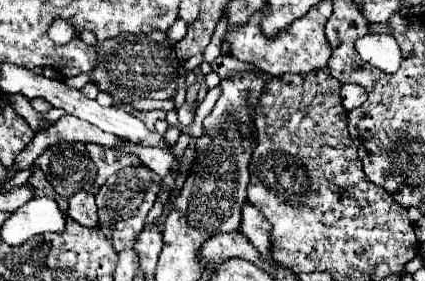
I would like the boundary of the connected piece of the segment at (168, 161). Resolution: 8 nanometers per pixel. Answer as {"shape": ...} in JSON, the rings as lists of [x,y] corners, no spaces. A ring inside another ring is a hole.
{"shape":[[[123,144],[127,148],[127,152],[135,152],[143,164],[147,168],[151,168],[155,174],[159,174],[161,178],[165,178],[169,174],[169,170],[173,166],[179,166],[177,160],[167,152],[167,150],[161,150],[161,148],[151,148],[151,146],[137,146],[137,144]]]}

